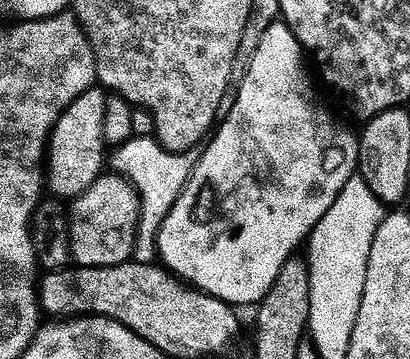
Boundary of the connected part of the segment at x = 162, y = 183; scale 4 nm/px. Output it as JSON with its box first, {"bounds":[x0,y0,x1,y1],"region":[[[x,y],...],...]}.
{"bounds":[112,137,195,264],"region":[[[133,137],[114,150],[112,170],[128,179],[139,194],[139,236],[136,239],[134,260],[141,264],[154,264],[158,256],[158,235],[165,217],[172,211],[195,168],[194,156],[189,153],[173,154],[151,137]]]}

